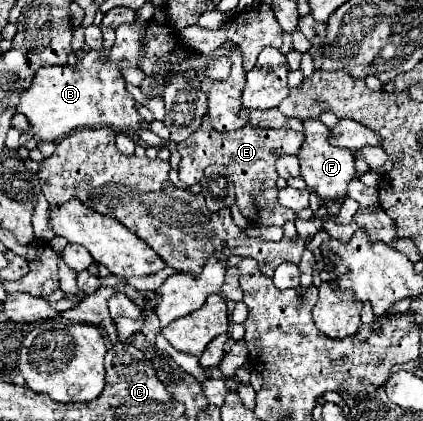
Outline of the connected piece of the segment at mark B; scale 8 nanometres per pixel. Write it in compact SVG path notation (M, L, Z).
M139 21L133 25L119 25L115 29L117 39L109 49L107 59L101 57L101 51L87 51L83 59L75 65L49 65L41 67L35 73L31 87L21 95L19 113L29 119L31 133L39 141L57 141L73 129L107 125L125 135L133 135L137 131L149 129L149 123L139 115L135 107L135 99L127 91L127 83L121 75L121 63L139 65L145 55L145 33L147 21Z

